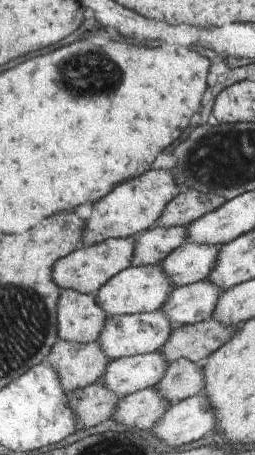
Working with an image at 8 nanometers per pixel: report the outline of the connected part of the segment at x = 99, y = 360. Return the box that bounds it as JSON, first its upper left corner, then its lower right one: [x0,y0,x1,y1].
[46,338,110,394]

